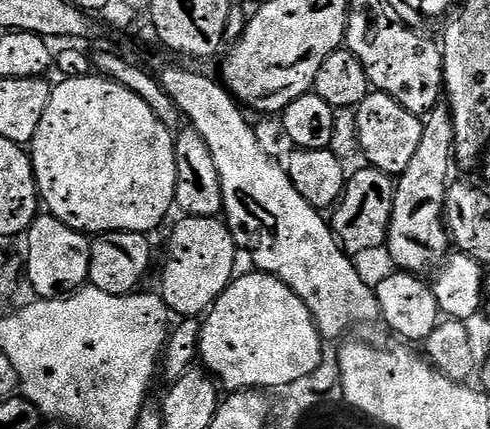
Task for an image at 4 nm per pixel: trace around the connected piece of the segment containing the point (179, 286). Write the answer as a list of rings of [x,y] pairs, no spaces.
[[[183,215],[178,219],[167,245],[167,262],[163,265],[163,301],[176,318],[202,318],[236,276],[237,246],[231,230],[219,217]]]

